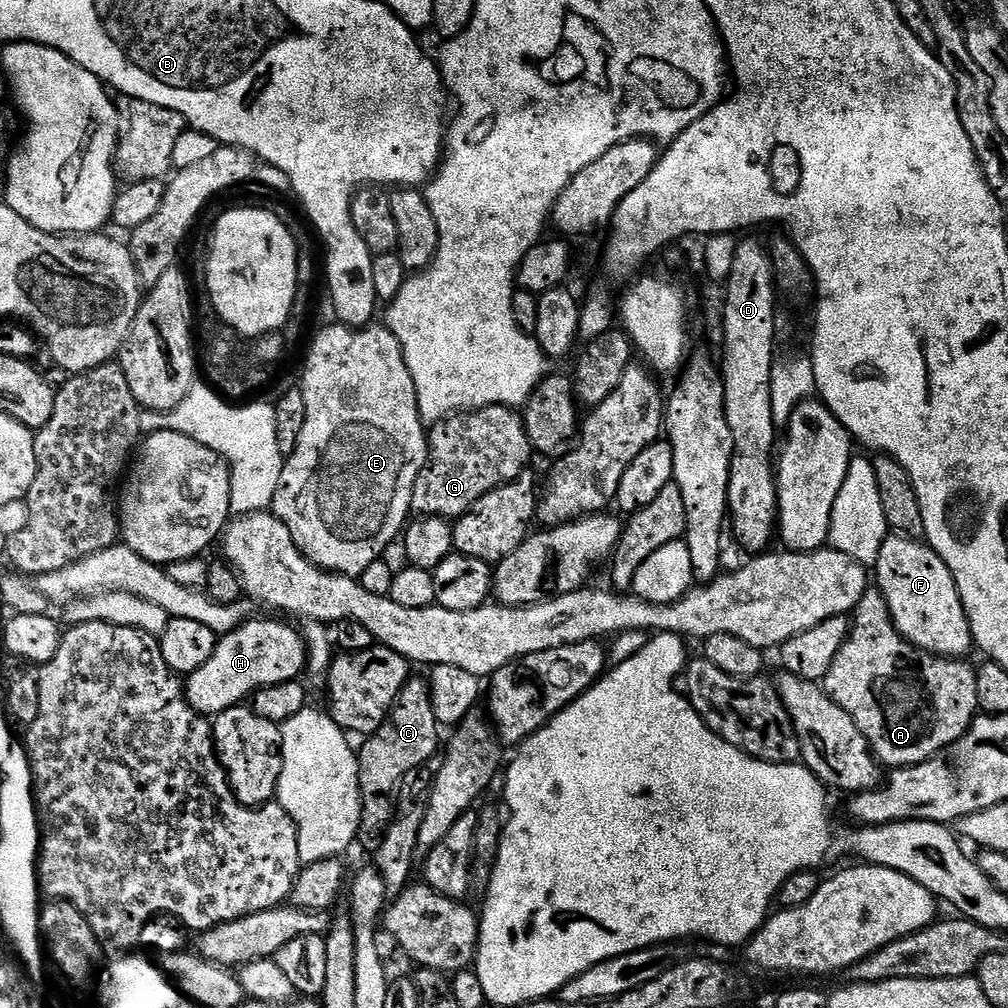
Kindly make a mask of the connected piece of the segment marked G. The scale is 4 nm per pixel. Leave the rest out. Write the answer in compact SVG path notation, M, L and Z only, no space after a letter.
M505 404L457 412L431 425L428 432L428 467L420 476L412 512L421 517L459 518L490 490L518 479L534 457L523 415Z

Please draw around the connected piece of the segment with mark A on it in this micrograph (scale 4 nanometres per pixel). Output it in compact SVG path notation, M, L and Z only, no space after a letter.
M869 590L856 603L848 641L838 650L830 666L830 674L823 678L822 687L835 704L842 706L842 710L854 718L881 765L888 767L889 764L889 769L895 770L939 756L968 732L968 727L978 715L978 686L976 668L964 663L968 662L935 656L933 652L911 644L897 630L884 595L879 590Z

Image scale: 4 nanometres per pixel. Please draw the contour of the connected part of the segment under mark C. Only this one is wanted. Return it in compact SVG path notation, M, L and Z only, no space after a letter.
M413 675L402 686L402 690L400 691L400 693L398 694L398 698L396 699L396 705L393 706L392 711L388 714L388 717L384 719L384 725L382 725L382 727L376 732L371 733L371 735L369 735L367 739L365 739L368 741L366 741L365 744L362 746L359 745L358 748L358 759L360 761L360 797L364 800L364 814L360 819L360 835L358 837L359 843L361 845L364 843L365 846L369 848L369 850L375 850L379 848L381 842L383 842L384 840L384 834L385 832L387 832L389 824L393 823L394 813L397 811L398 808L397 801L394 799L394 797L397 795L396 787L398 787L404 779L405 783L405 781L407 781L409 777L411 777L413 773L415 773L417 770L420 770L420 768L423 769L425 765L427 765L428 761L433 759L433 757L437 755L438 749L441 747L442 744L442 736L440 740L440 731L442 731L442 725L440 724L438 718L435 716L434 702L432 701L431 686L429 684L429 681L425 679L425 677L423 680L422 677Z

